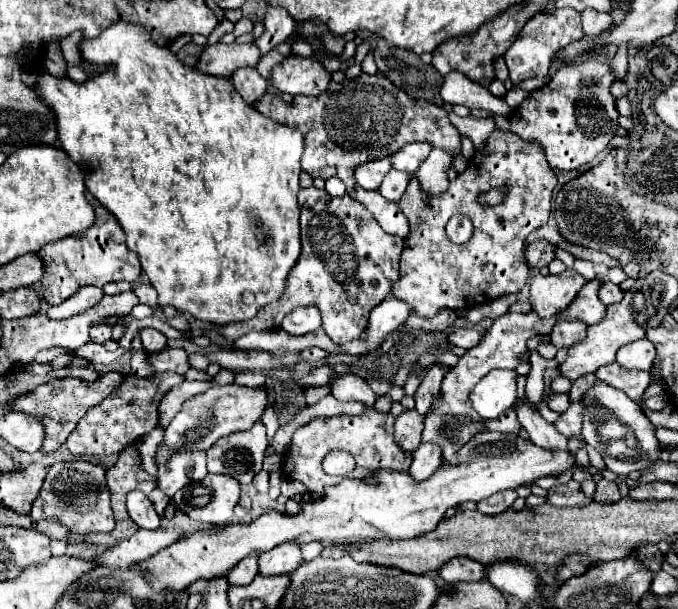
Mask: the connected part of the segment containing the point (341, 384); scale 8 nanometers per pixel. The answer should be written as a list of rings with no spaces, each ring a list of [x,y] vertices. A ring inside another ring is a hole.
[[[345,374],[341,378],[335,378],[333,380],[333,392],[331,394],[337,400],[341,400],[341,402],[357,400],[357,402],[361,402],[365,406],[373,406],[375,400],[377,400],[377,394],[357,374]]]

